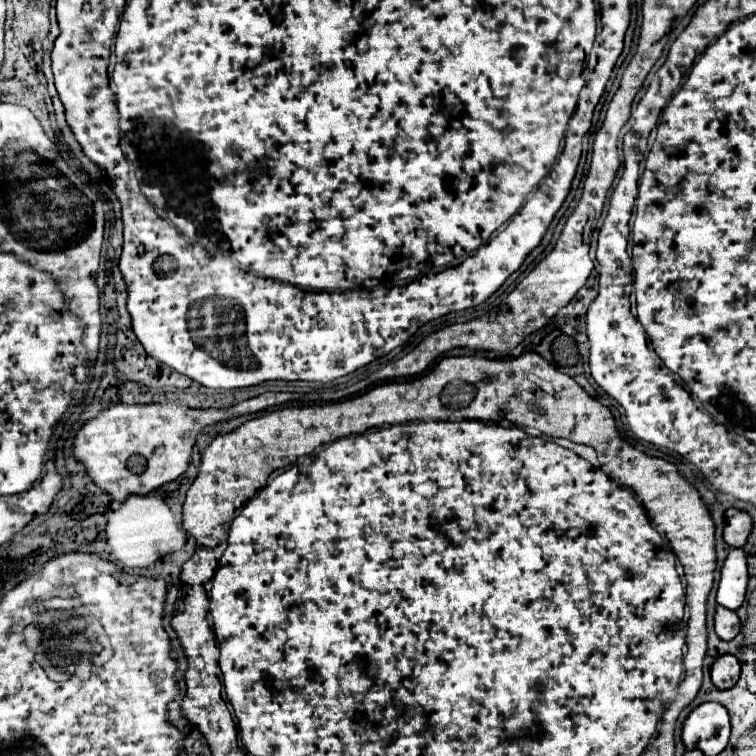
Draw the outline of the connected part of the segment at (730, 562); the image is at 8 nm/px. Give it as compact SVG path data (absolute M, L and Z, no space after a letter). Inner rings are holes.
M731 548L723 568L721 568L721 580L719 580L719 590L717 590L717 604L737 610L747 592L747 554L743 548Z

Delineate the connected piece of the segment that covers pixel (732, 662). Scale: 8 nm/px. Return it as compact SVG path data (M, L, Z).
M723 654L719 656L713 666L711 666L711 678L713 684L721 690L727 690L731 686L735 686L735 682L739 680L739 660L731 654Z

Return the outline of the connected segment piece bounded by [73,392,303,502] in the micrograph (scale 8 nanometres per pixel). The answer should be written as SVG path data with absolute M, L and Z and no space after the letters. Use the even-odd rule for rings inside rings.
M265 392L261 396L255 396L251 400L245 400L225 410L217 410L217 408L193 410L193 408L181 408L177 404L159 404L159 402L133 405L111 404L107 410L103 410L97 418L89 420L77 432L73 454L79 462L85 464L87 474L95 480L99 488L109 492L113 500L123 502L131 494L145 496L153 492L155 488L163 486L165 482L171 482L177 476L181 476L191 462L195 440L205 426L217 424L221 420L253 414L253 412L263 412L267 408L281 406L285 402L299 401L302 398L297 393ZM135 454L147 460L147 468L141 474L135 474L127 468L127 460Z

